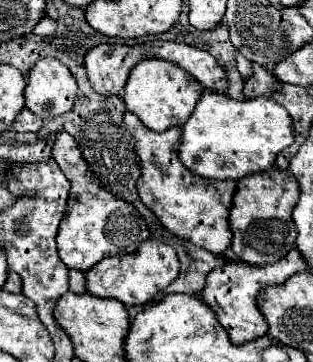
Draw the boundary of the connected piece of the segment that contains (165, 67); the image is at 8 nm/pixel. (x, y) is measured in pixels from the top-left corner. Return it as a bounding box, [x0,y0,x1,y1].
[123,58,203,132]

